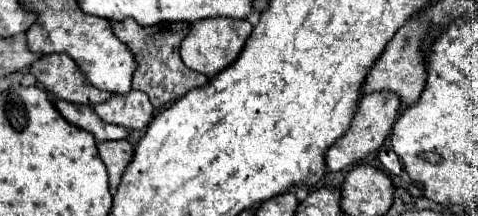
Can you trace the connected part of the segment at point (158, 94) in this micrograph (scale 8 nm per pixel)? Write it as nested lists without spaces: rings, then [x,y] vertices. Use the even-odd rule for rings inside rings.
[[[123,20],[113,24],[113,34],[123,44],[129,46],[137,62],[137,70],[133,72],[133,90],[145,90],[145,94],[149,94],[151,104],[157,110],[179,100],[187,90],[205,86],[209,80],[199,72],[191,72],[179,56],[179,44],[187,36],[187,32],[189,32],[189,24],[185,22],[169,22],[169,28],[167,24],[155,24],[153,28],[151,26],[143,28],[135,20]]]

